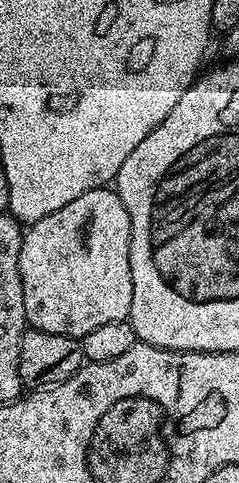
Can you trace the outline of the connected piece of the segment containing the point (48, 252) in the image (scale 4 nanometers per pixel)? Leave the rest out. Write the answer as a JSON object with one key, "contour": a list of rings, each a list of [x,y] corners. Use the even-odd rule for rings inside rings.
{"contour":[[[102,188],[83,192],[59,212],[43,216],[24,231],[19,252],[19,272],[23,280],[25,320],[32,329],[83,339],[87,332],[111,320],[126,320],[131,312],[131,216],[123,208],[116,189]]]}

